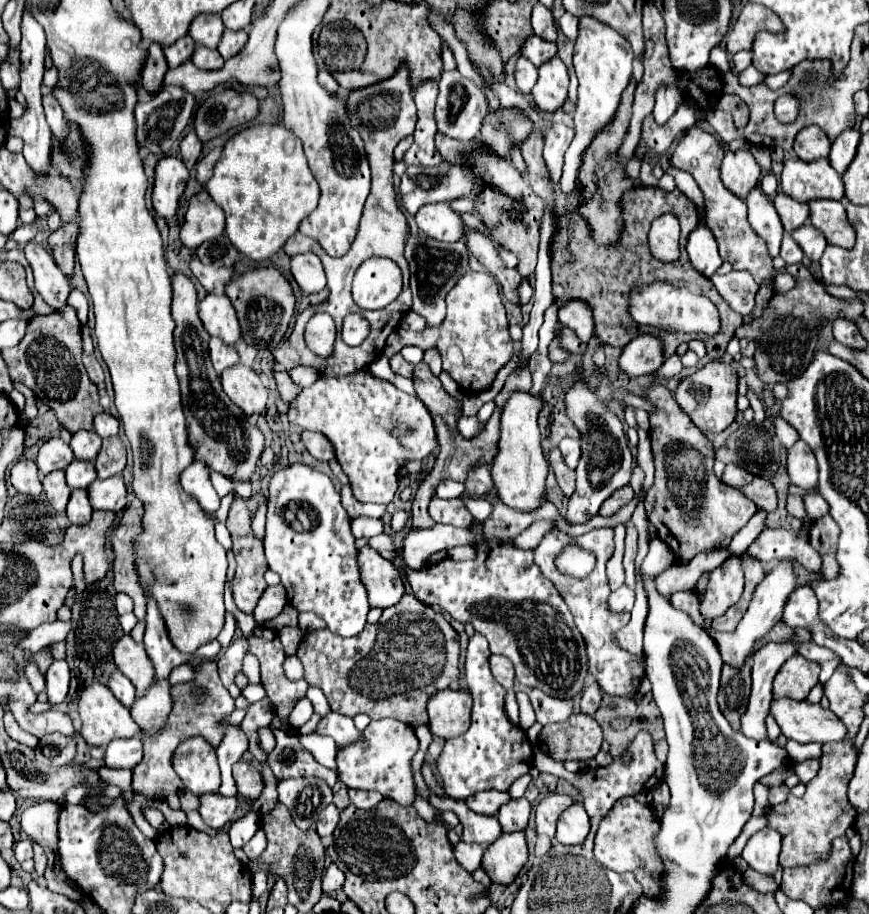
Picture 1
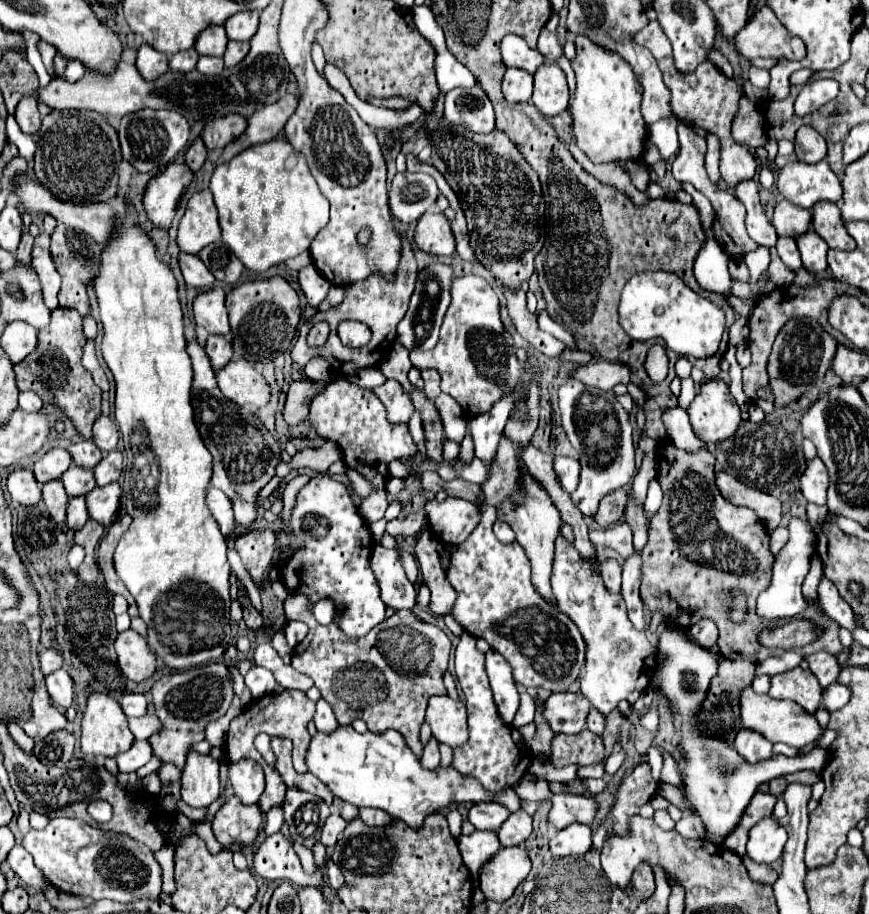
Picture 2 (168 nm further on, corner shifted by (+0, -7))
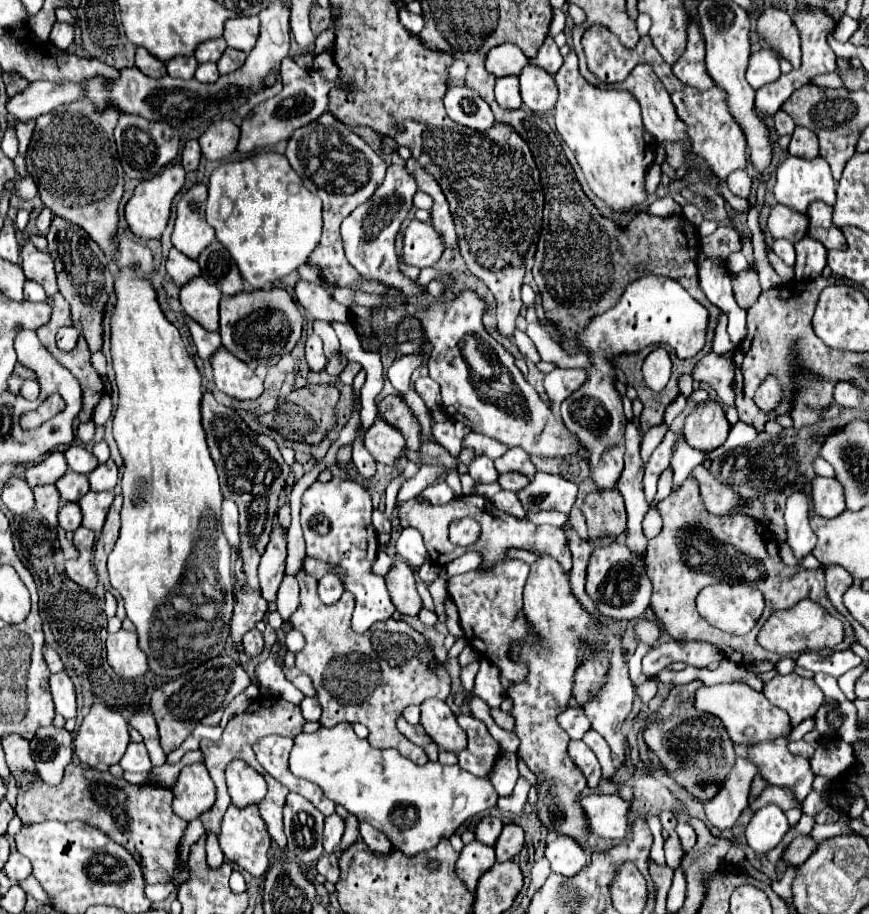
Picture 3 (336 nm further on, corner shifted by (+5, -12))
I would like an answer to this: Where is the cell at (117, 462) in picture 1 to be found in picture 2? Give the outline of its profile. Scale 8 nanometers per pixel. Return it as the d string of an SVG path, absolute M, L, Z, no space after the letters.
M112 450L108 452L100 462L98 466L94 468L94 478L96 478L96 484L98 486L104 486L104 484L110 484L110 482L116 482L124 470L124 464L122 464L122 452L120 450Z

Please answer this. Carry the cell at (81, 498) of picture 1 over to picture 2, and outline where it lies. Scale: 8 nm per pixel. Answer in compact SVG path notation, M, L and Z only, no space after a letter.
M70 498L70 502L68 502L68 518L66 518L68 528L78 530L78 528L82 528L86 524L86 520L88 520L88 510L86 510L84 498Z

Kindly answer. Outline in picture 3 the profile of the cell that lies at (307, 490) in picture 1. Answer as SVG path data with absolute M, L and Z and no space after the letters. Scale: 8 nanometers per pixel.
M333 477L327 483L315 481L303 493L301 501L301 527L307 541L307 555L345 569L347 575L343 579L343 587L355 595L355 613L351 627L357 633L367 631L375 621L389 619L395 613L385 579L371 573L371 565L377 559L379 551L377 533L371 525L371 511L373 503L369 491L349 477Z

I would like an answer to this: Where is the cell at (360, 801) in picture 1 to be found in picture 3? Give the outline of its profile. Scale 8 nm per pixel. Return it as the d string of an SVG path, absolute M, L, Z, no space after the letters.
M361 823L361 839L367 843L367 847L373 851L373 853L389 853L393 851L393 845L389 843L389 839L377 831L375 827L371 827L369 823Z

